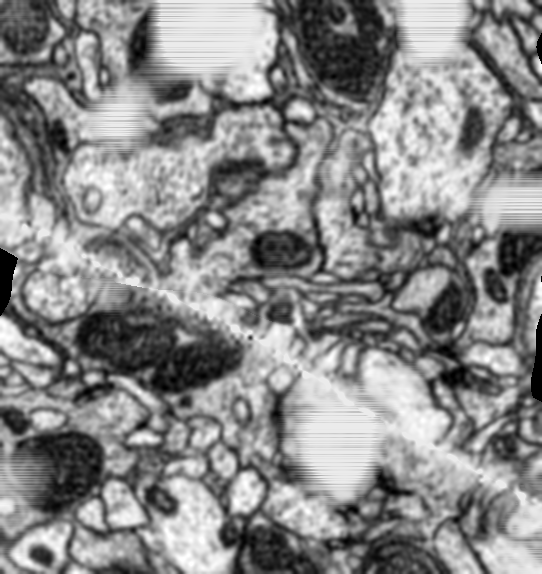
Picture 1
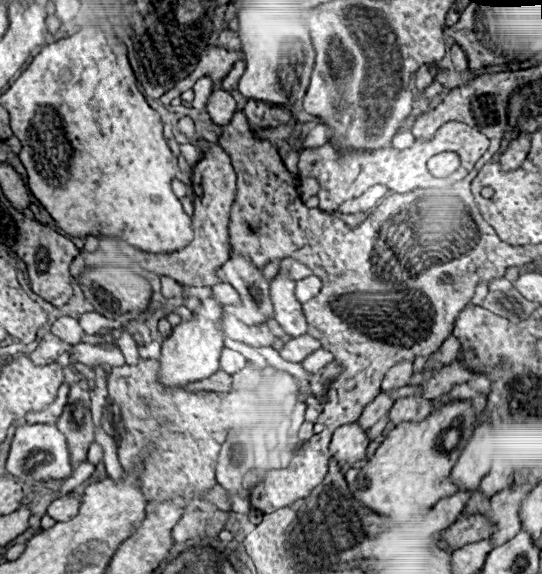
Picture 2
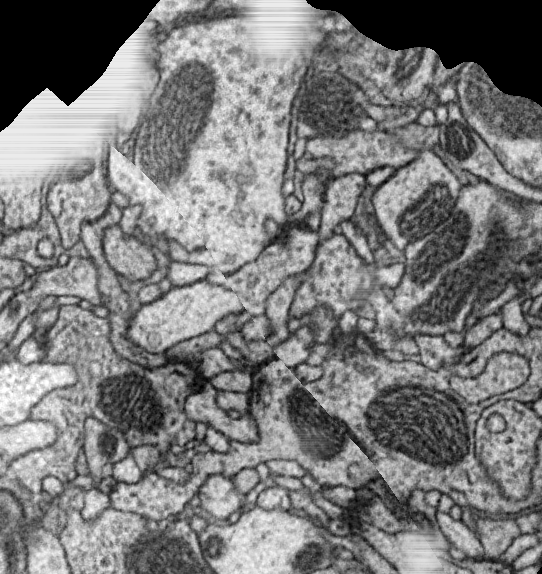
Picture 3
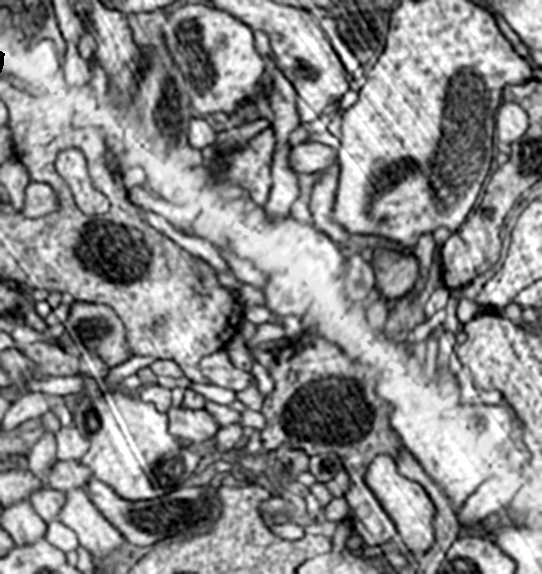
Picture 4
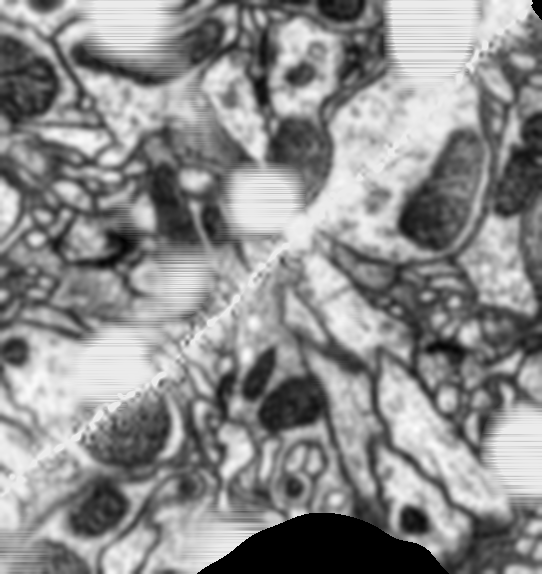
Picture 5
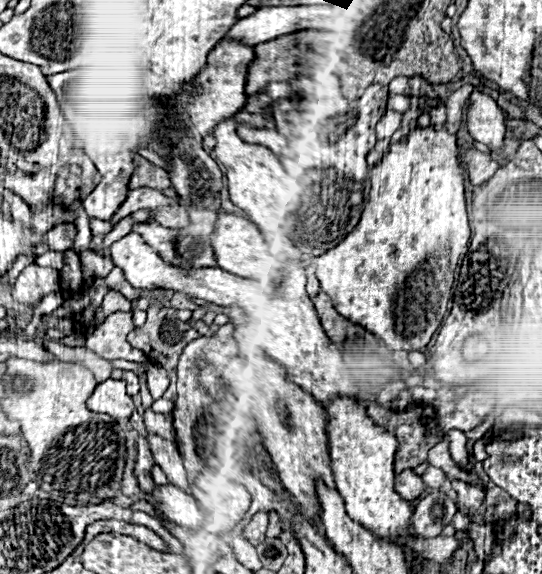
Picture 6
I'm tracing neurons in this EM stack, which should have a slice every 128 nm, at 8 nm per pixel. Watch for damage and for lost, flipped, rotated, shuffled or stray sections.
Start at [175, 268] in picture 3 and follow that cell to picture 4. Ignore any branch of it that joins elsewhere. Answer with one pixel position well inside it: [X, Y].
[322, 200]

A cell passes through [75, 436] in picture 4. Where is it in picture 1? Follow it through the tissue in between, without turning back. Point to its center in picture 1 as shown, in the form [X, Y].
[125, 513]

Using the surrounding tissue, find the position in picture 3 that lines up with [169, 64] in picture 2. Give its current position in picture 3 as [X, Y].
[334, 120]

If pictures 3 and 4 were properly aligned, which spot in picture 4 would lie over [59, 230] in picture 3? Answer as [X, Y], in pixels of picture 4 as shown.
[469, 279]

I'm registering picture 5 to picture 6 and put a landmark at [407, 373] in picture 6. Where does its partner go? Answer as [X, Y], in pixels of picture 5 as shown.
[431, 301]

